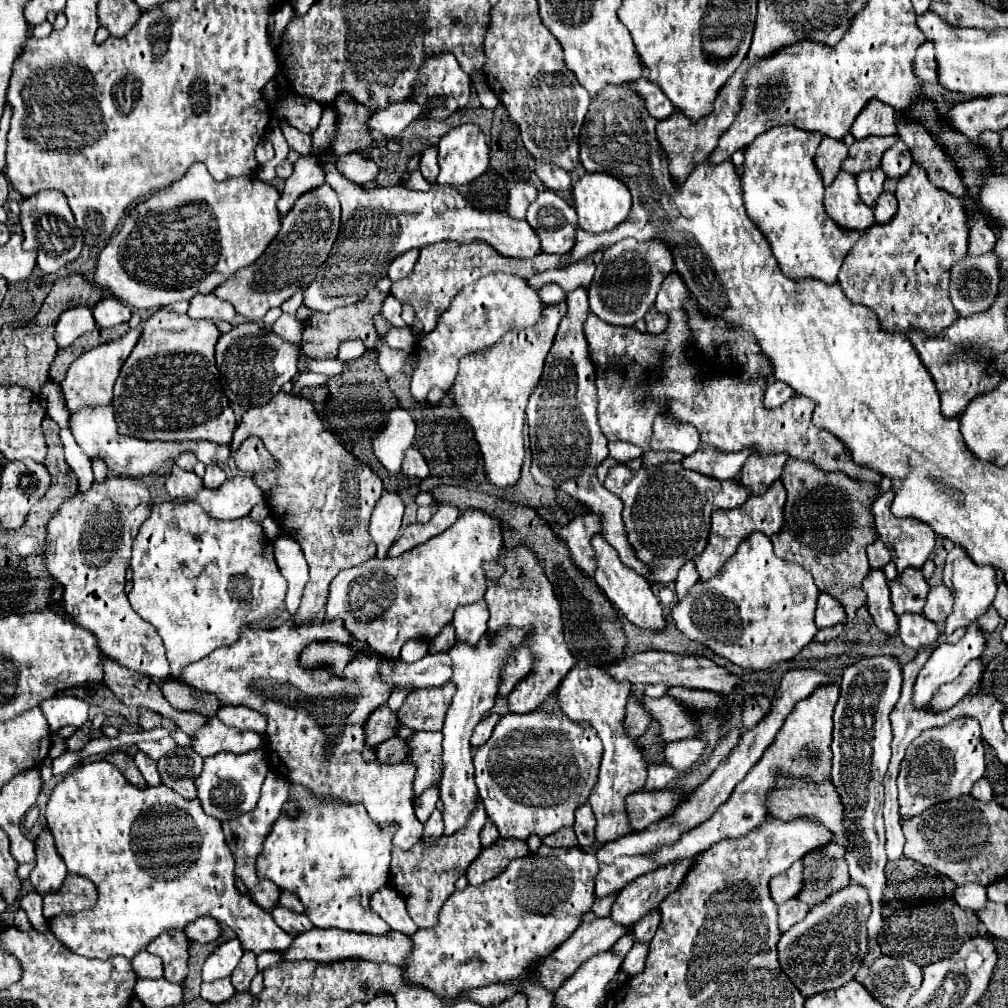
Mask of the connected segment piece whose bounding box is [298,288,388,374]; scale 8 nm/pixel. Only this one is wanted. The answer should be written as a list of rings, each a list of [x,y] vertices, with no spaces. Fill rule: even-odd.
[[[374,288],[366,298],[358,300],[356,304],[338,308],[330,314],[316,314],[306,324],[304,334],[302,334],[302,352],[300,352],[300,358],[298,358],[298,374],[308,372],[308,366],[306,366],[308,358],[310,360],[334,360],[338,356],[338,346],[344,340],[362,340],[368,348],[374,348],[374,344],[378,340],[378,332],[376,332],[376,326],[374,326],[374,316],[382,312],[380,308],[382,308],[386,296],[388,294],[382,294],[380,290]]]

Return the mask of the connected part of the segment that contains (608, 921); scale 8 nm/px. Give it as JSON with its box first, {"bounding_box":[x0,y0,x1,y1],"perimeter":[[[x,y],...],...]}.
{"bounding_box":[534,918,632,990],"perimeter":[[[598,918],[592,922],[584,922],[558,950],[554,950],[554,954],[550,954],[550,958],[544,958],[534,972],[534,980],[542,986],[546,986],[548,990],[558,990],[558,986],[562,984],[562,980],[570,974],[574,974],[578,970],[580,964],[584,964],[588,958],[610,950],[618,938],[622,938],[624,934],[628,934],[632,930],[632,926],[622,926],[618,922],[614,922],[612,918]]]}

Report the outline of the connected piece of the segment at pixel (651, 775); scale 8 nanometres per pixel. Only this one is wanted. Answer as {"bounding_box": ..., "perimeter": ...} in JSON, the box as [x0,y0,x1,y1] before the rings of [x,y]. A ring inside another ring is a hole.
{"bounding_box":[646,764,678,790],"perimeter":[[[650,764],[648,766],[648,780],[646,790],[662,790],[670,786],[678,778],[678,772],[668,764]]]}

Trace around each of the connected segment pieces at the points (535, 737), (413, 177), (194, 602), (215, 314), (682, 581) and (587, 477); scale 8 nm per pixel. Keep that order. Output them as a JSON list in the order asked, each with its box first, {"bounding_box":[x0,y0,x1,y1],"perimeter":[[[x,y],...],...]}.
[{"bounding_box":[474,708,602,840],"perimeter":[[[538,708],[534,710],[534,714],[506,714],[498,720],[492,736],[488,738],[488,742],[484,746],[480,746],[474,754],[474,780],[476,786],[480,790],[480,798],[484,804],[484,810],[488,814],[488,818],[498,826],[500,836],[502,838],[514,838],[514,840],[526,840],[530,834],[538,834],[540,838],[554,834],[556,830],[564,828],[564,826],[574,826],[574,810],[582,804],[588,802],[588,796],[594,788],[594,784],[598,782],[598,768],[600,768],[600,760],[602,760],[602,742],[596,734],[596,730],[592,726],[582,726],[578,722],[572,722],[570,718],[566,718],[566,714],[562,714],[560,710],[546,710],[546,708]]]},{"bounding_box":[402,170,432,192],"perimeter":[[[420,170],[410,172],[410,174],[408,174],[408,178],[406,178],[402,184],[404,184],[406,188],[410,188],[410,190],[422,190],[422,192],[430,190],[430,186],[432,186],[432,184],[428,184],[428,182],[422,178]]]},{"bounding_box":[128,500,286,678],"perimeter":[[[170,500],[170,502],[160,502],[160,504],[154,506],[152,516],[142,524],[142,528],[140,528],[136,540],[134,540],[134,546],[132,546],[132,570],[134,570],[134,580],[132,580],[134,588],[128,594],[128,600],[130,600],[132,608],[134,608],[134,612],[140,618],[144,618],[146,622],[150,622],[156,628],[156,632],[160,634],[160,638],[164,640],[164,646],[166,646],[166,652],[168,652],[168,660],[170,660],[170,676],[172,678],[180,676],[186,666],[206,658],[216,648],[234,644],[238,640],[238,632],[240,632],[242,626],[254,626],[258,622],[260,624],[268,622],[274,616],[274,612],[280,608],[284,598],[286,598],[286,578],[280,574],[280,570],[276,566],[274,544],[272,544],[270,538],[266,538],[262,526],[258,522],[254,522],[250,516],[238,518],[238,520],[228,520],[228,522],[210,518],[198,502],[174,502],[174,500]]]},{"bounding_box":[188,294,236,322],"perimeter":[[[198,294],[198,298],[190,300],[188,316],[194,320],[204,318],[204,320],[212,320],[212,322],[218,322],[218,320],[232,322],[236,312],[226,300],[220,300],[214,294]]]},{"bounding_box":[675,561,699,599],"perimeter":[[[693,561],[686,562],[679,570],[678,577],[675,582],[675,591],[678,599],[684,598],[688,594],[688,590],[698,582],[699,576]]]},{"bounding_box":[526,290,646,578],"perimeter":[[[574,290],[566,294],[568,312],[558,326],[554,346],[546,356],[542,378],[538,380],[534,394],[526,406],[526,420],[530,426],[530,450],[532,450],[532,476],[540,486],[554,486],[584,502],[590,512],[602,516],[604,540],[608,540],[620,554],[622,562],[628,562],[632,570],[646,578],[646,566],[634,558],[634,550],[626,542],[624,524],[620,518],[622,500],[610,494],[596,478],[598,464],[608,456],[608,440],[598,426],[598,396],[596,396],[596,366],[588,352],[584,338],[584,322],[588,318],[586,290]]]}]

